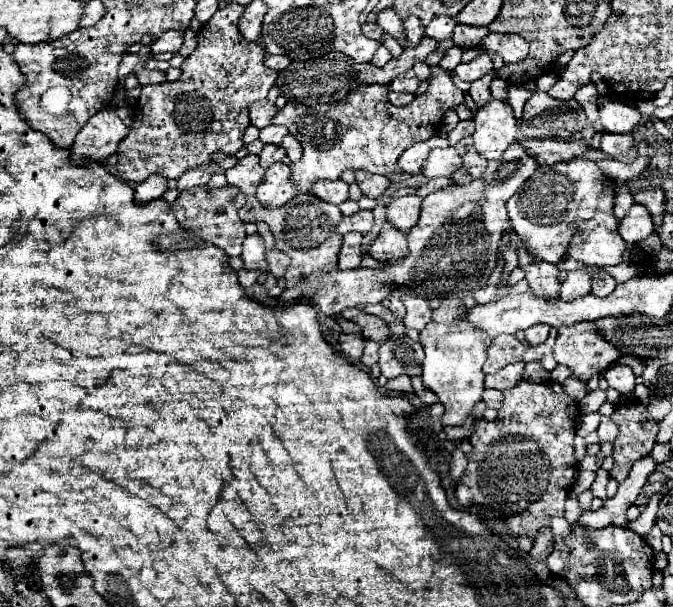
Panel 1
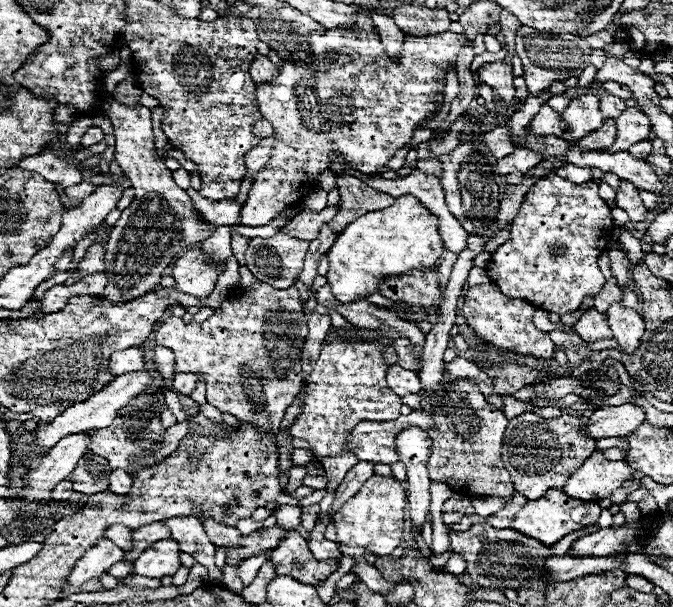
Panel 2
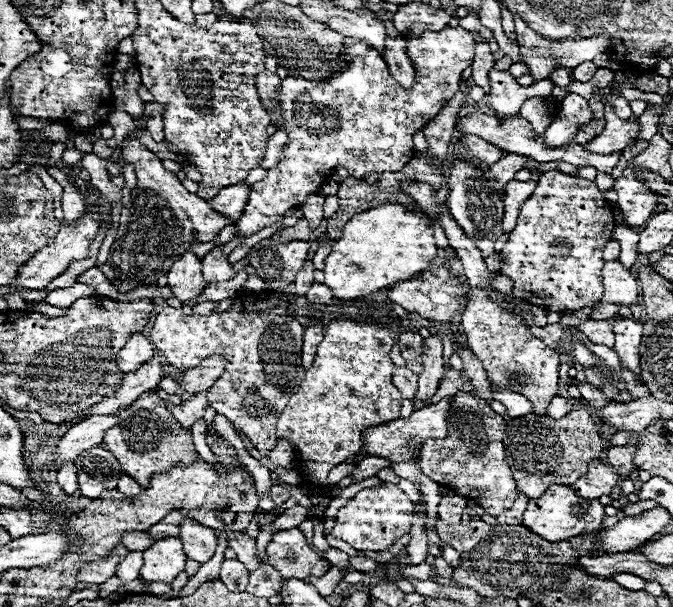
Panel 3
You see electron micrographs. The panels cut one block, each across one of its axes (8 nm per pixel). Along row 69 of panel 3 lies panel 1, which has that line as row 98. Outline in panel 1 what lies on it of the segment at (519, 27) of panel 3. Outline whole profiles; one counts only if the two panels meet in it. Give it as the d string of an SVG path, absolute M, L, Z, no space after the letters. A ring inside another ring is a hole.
M544 90L532 92L524 104L522 134L528 138L568 140L582 132L582 128L588 124L584 108L574 98L568 100L568 106L560 104L560 100L554 100Z

